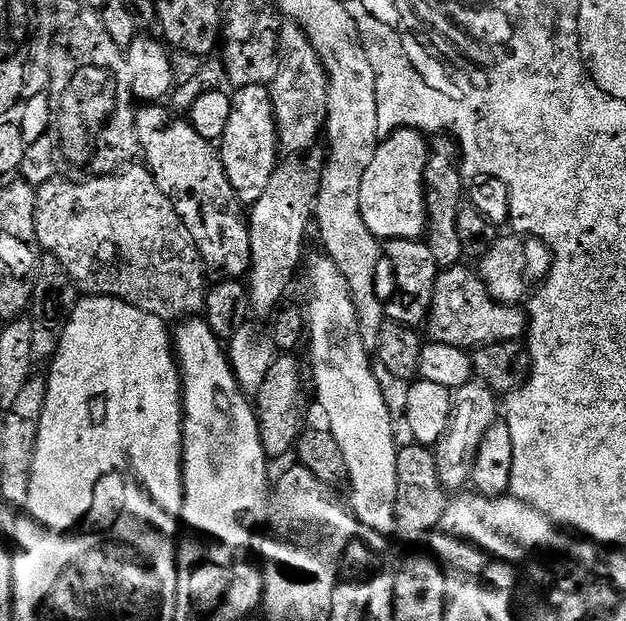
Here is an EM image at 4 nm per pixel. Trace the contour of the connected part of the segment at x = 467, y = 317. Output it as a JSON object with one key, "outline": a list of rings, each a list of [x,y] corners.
{"outline":[[[467,264],[441,269],[436,276],[426,334],[438,344],[471,351],[494,342],[518,342],[528,333],[528,316],[519,305],[500,302],[486,288],[479,273]]]}

